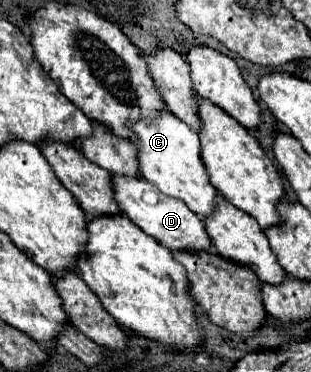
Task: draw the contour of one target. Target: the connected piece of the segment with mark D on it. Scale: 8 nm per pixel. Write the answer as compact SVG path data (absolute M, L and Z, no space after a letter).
M113 175L111 179L113 179L113 193L115 193L113 197L119 209L147 235L159 239L161 245L165 245L171 251L173 249L199 249L199 251L211 249L211 241L203 221L183 201L177 201L175 197L167 197L165 193L159 191L159 187L145 181L143 177Z

